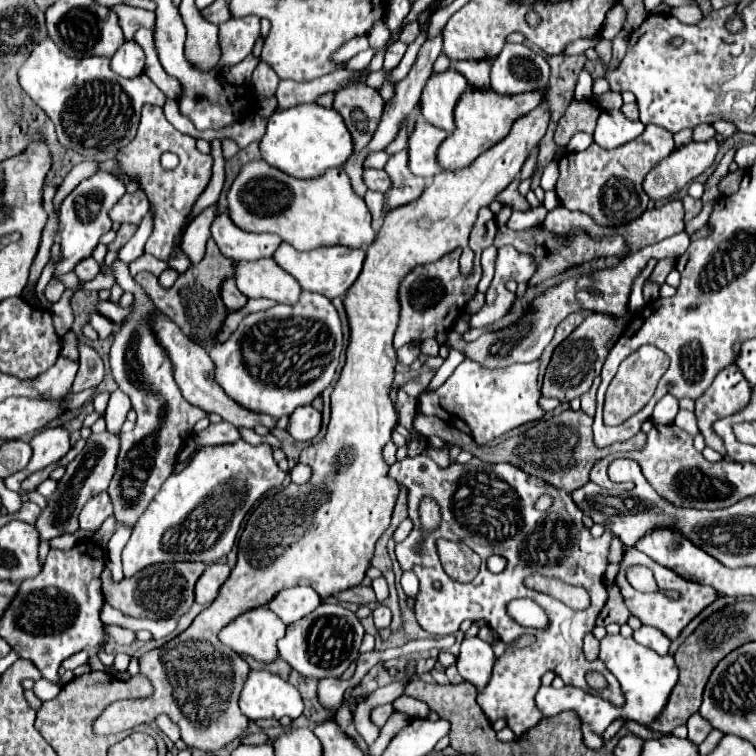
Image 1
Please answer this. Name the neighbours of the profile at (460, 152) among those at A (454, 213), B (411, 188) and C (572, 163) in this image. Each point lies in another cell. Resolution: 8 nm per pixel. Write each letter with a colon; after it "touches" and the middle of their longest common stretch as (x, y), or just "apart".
A: touches (494, 143)
B: apart
C: apart

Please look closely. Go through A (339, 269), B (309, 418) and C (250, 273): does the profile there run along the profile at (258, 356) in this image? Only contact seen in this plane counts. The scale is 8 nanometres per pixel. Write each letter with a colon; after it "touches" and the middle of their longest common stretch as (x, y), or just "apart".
A: touches (318, 293)
B: touches (300, 406)
C: touches (294, 301)

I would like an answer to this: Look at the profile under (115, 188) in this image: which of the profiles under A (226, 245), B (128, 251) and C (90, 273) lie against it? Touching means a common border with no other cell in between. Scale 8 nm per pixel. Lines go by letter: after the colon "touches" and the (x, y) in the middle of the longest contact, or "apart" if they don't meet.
A: apart
B: apart
C: touches (81, 261)

